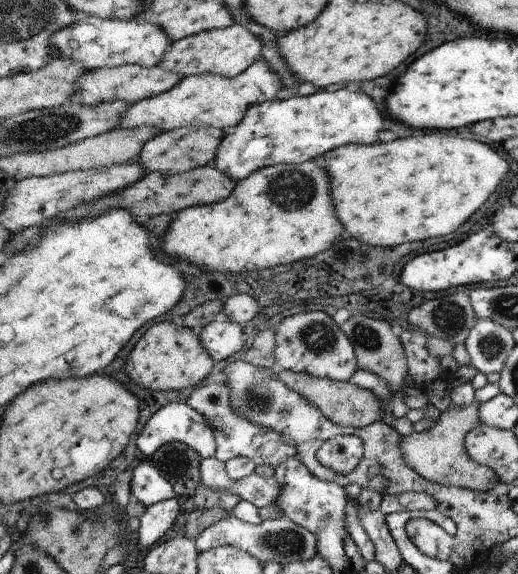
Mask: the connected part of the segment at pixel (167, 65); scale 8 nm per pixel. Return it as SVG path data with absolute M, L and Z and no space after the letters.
M233 23L224 29L203 31L173 42L163 53L157 66L183 77L213 73L214 75L233 78L241 74L248 66L251 66L251 63L261 58L261 51L262 42L254 34L251 34L246 26Z

